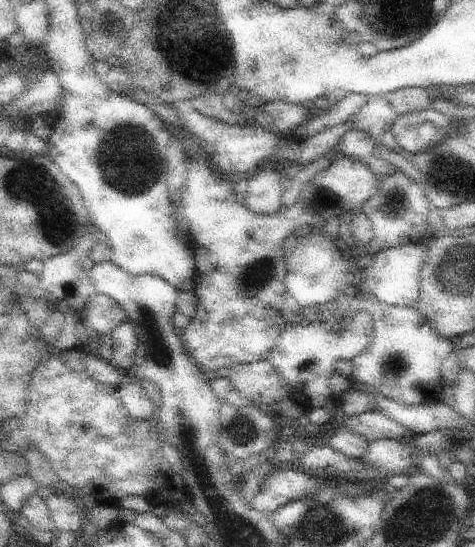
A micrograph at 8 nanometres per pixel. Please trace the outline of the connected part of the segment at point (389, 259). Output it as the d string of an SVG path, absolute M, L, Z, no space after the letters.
M422 242L402 244L390 250L382 250L374 256L374 260L362 270L360 274L360 288L370 292L376 300L388 306L404 306L404 308L418 308L420 298L420 268L426 258L428 248Z

